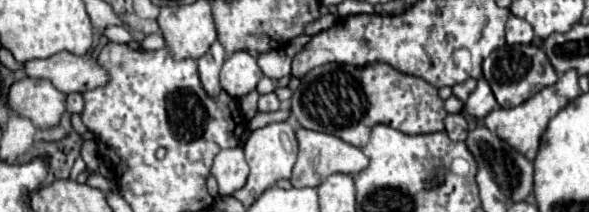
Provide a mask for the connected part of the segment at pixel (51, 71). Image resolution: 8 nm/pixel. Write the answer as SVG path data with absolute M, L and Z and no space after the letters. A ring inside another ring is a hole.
M62 51L46 59L32 59L24 63L22 75L48 79L58 91L84 93L108 83L108 73L96 61L84 61L78 55Z

